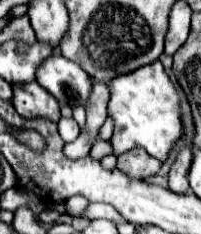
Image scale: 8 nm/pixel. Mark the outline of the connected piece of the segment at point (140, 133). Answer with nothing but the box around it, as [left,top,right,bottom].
[105,61,181,161]

